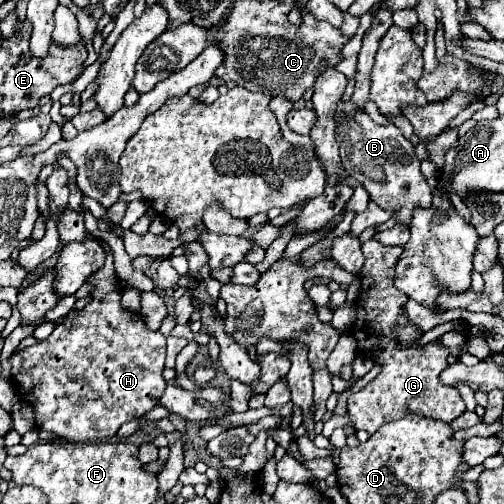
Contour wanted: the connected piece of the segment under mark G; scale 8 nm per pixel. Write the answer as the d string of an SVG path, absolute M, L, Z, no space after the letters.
M372 239L362 245L362 253L366 257L366 263L360 271L362 293L356 309L356 325L350 331L358 341L360 353L376 347L382 349L382 353L374 357L376 363L382 363L382 371L362 391L354 393L348 399L348 415L352 419L352 427L356 431L364 429L372 435L382 425L402 419L404 413L418 415L418 411L422 411L424 417L450 423L466 409L458 390L452 386L440 385L438 381L440 371L448 365L446 357L450 355L450 351L436 343L428 343L420 349L408 347L410 341L420 339L422 331L402 315L402 307L406 305L408 297L392 285L392 269L396 265L396 257L400 257L402 253L402 247L386 247Z

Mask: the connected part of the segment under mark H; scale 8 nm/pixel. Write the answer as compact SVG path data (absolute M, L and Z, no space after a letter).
M107 245L104 267L90 277L90 283L96 287L92 291L94 301L88 303L78 317L72 321L60 323L48 339L34 343L18 353L12 353L12 379L18 389L24 393L20 399L28 401L34 407L36 427L50 431L68 443L94 443L96 439L112 439L118 429L132 419L142 417L154 405L160 403L160 397L166 389L162 377L164 357L166 357L166 337L160 331L148 329L142 315L132 313L120 305L122 289L114 279L112 252Z

